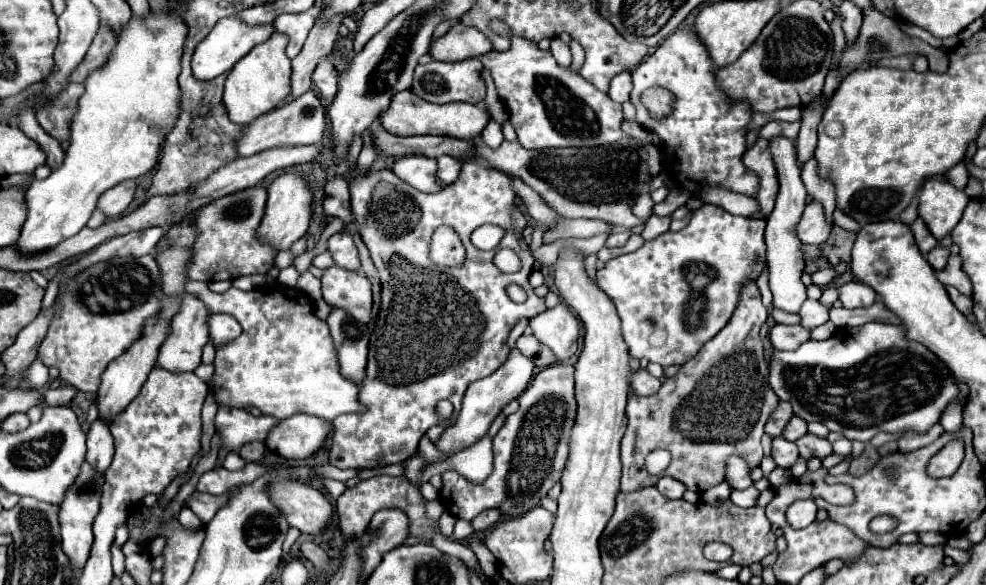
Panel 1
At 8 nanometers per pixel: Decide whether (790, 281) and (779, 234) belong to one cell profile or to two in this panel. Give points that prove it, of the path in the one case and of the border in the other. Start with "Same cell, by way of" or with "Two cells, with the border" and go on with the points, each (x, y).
Same cell, by way of (787, 258)

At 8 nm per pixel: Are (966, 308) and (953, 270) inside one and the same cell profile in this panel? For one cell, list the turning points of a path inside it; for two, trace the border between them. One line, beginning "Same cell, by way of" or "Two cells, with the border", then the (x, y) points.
Two cells, with the border (946, 287), (953, 286), (954, 288), (957, 288), (962, 294), (964, 294), (964, 296), (972, 297)

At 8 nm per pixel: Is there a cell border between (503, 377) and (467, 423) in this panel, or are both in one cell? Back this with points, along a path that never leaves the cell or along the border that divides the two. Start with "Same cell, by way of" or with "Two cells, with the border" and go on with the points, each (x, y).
Same cell, by way of (467, 418)

